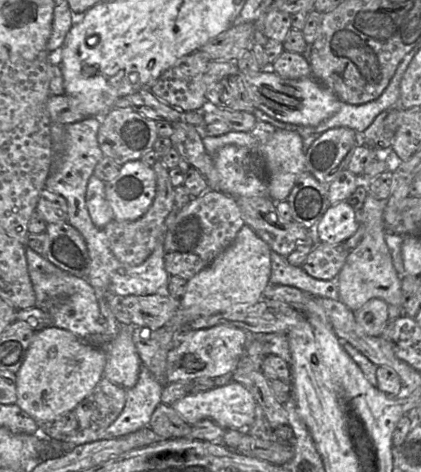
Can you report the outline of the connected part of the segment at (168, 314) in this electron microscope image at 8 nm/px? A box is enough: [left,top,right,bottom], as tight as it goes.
[120,295,180,331]

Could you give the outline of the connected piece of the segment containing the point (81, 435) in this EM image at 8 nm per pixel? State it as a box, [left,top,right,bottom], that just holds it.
[49,365,164,446]

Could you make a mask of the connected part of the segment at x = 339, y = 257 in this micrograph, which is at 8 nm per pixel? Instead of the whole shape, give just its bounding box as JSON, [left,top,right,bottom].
[301,242,350,280]

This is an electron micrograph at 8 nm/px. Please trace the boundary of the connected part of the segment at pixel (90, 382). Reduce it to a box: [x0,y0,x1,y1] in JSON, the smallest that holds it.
[16,326,106,425]

